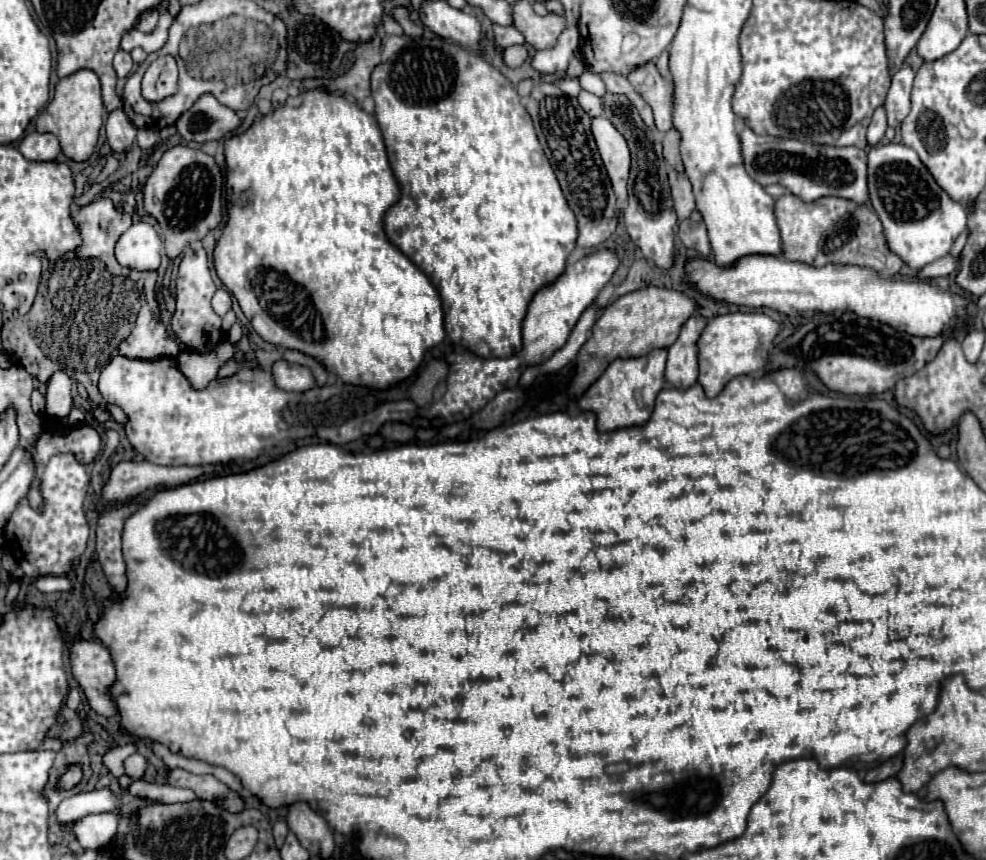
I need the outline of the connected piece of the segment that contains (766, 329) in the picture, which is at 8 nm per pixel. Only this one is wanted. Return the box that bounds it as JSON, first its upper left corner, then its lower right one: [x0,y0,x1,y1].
[698,312,780,398]

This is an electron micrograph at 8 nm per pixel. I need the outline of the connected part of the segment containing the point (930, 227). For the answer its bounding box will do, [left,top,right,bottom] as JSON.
[868,142,966,270]

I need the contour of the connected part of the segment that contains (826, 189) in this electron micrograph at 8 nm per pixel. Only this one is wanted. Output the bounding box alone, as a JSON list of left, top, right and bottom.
[740,128,868,204]

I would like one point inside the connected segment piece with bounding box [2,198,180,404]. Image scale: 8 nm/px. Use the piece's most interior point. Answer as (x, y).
(78, 298)

